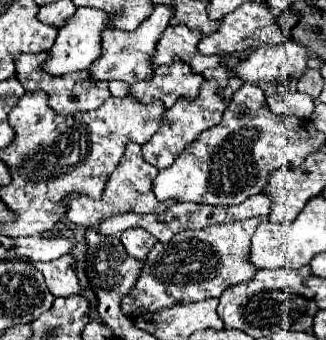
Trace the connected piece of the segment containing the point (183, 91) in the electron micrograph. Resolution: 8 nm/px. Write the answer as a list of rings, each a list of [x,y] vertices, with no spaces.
[[[176,60],[170,66],[156,66],[154,76],[150,80],[136,82],[130,86],[130,94],[140,102],[162,100],[166,108],[170,108],[180,96],[196,98],[200,92],[202,76],[194,74],[190,64],[184,60]]]

